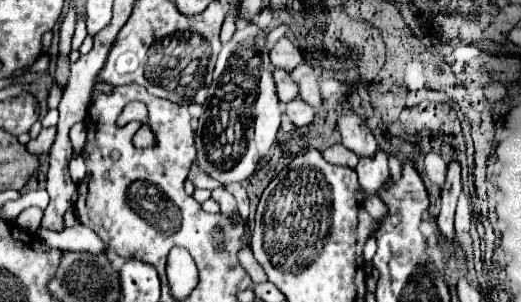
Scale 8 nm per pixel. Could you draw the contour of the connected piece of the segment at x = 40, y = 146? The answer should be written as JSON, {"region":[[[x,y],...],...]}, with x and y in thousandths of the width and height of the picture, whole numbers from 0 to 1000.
{"region":[[[84,421],[69,460],[58,460],[50,493],[58,493],[58,507],[88,513],[104,474],[104,454],[107,454],[107,421]]]}

